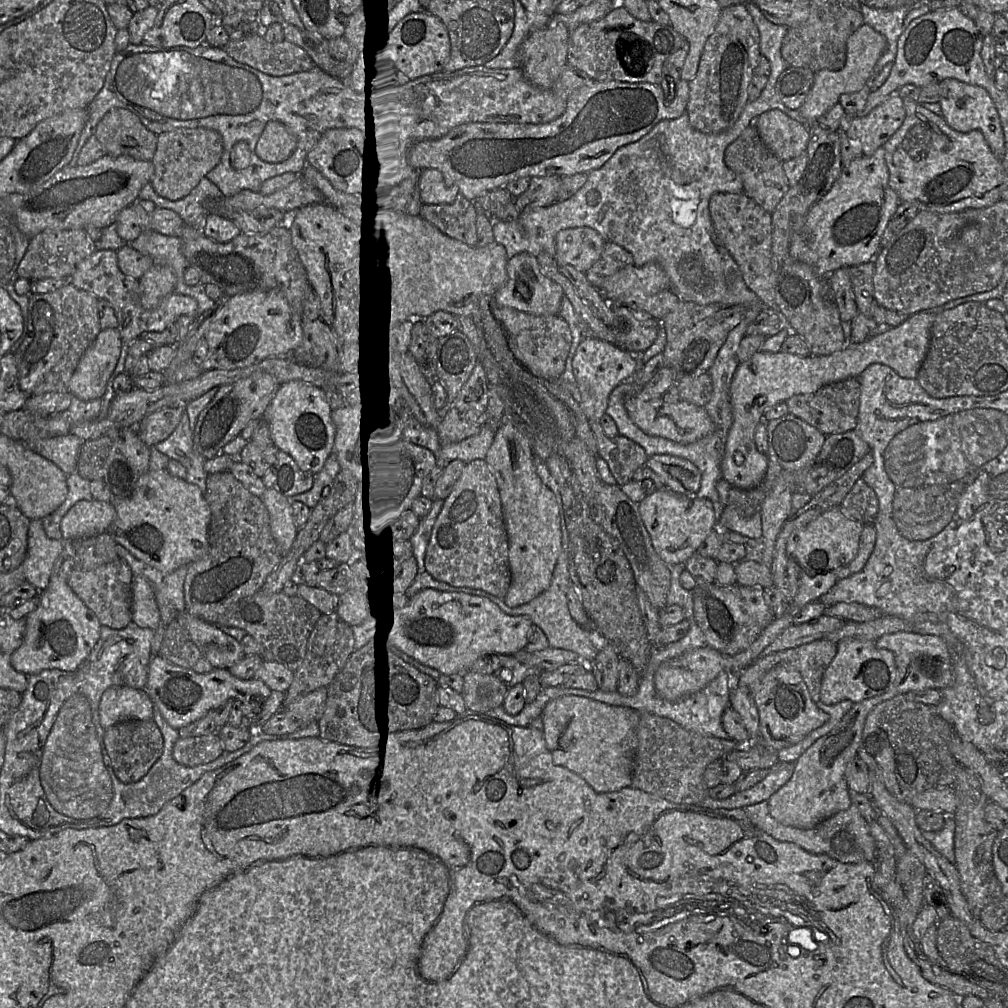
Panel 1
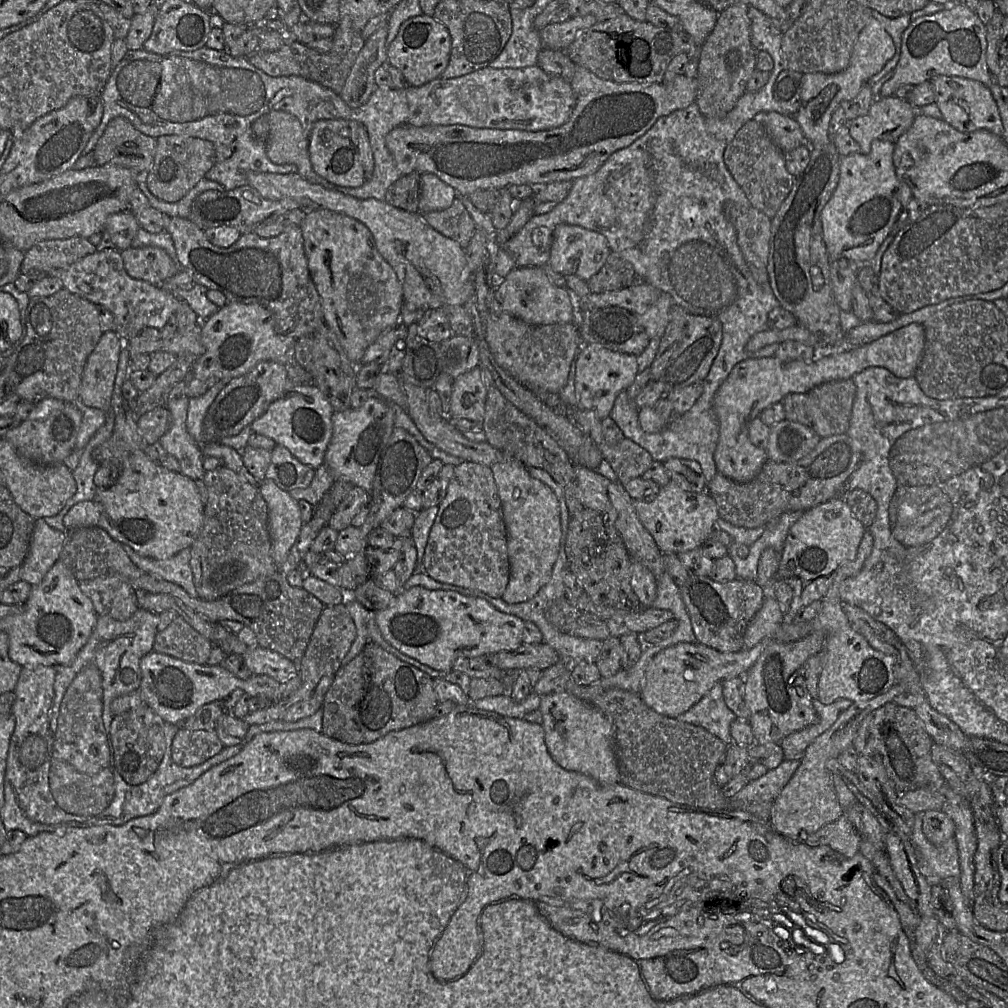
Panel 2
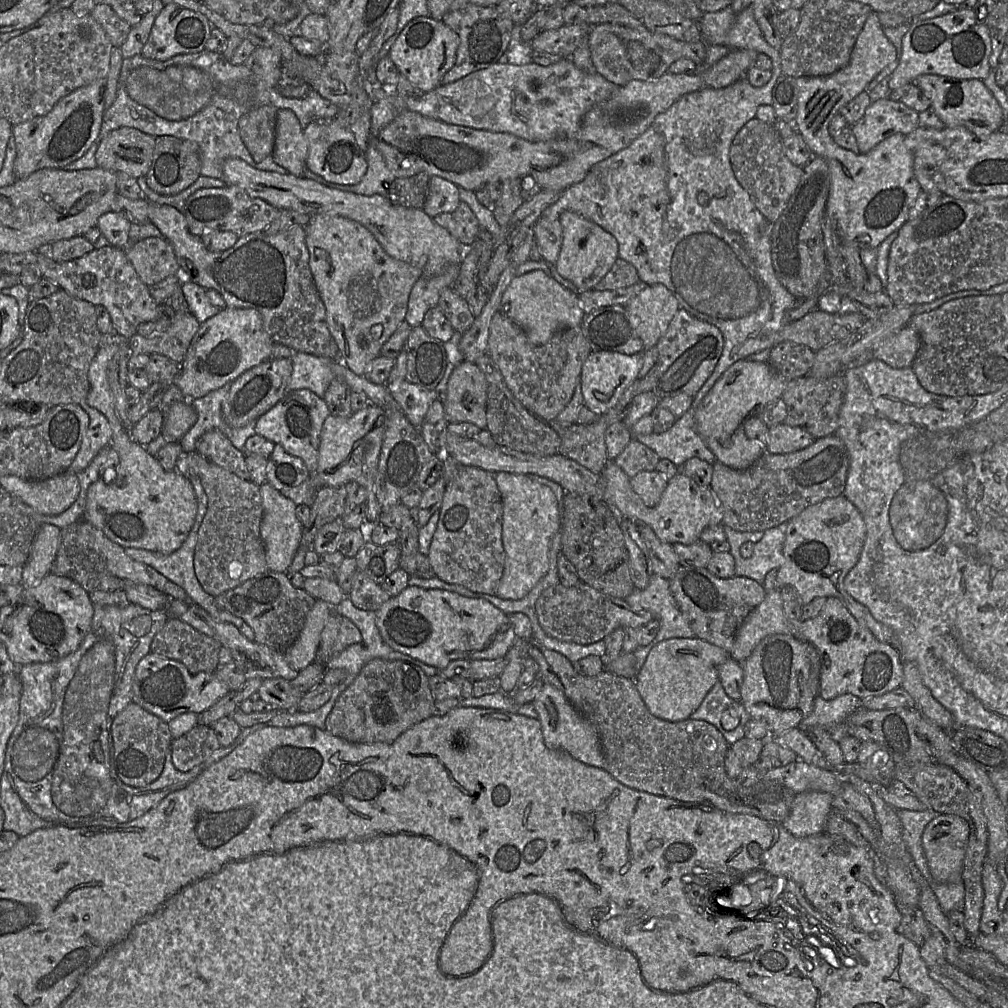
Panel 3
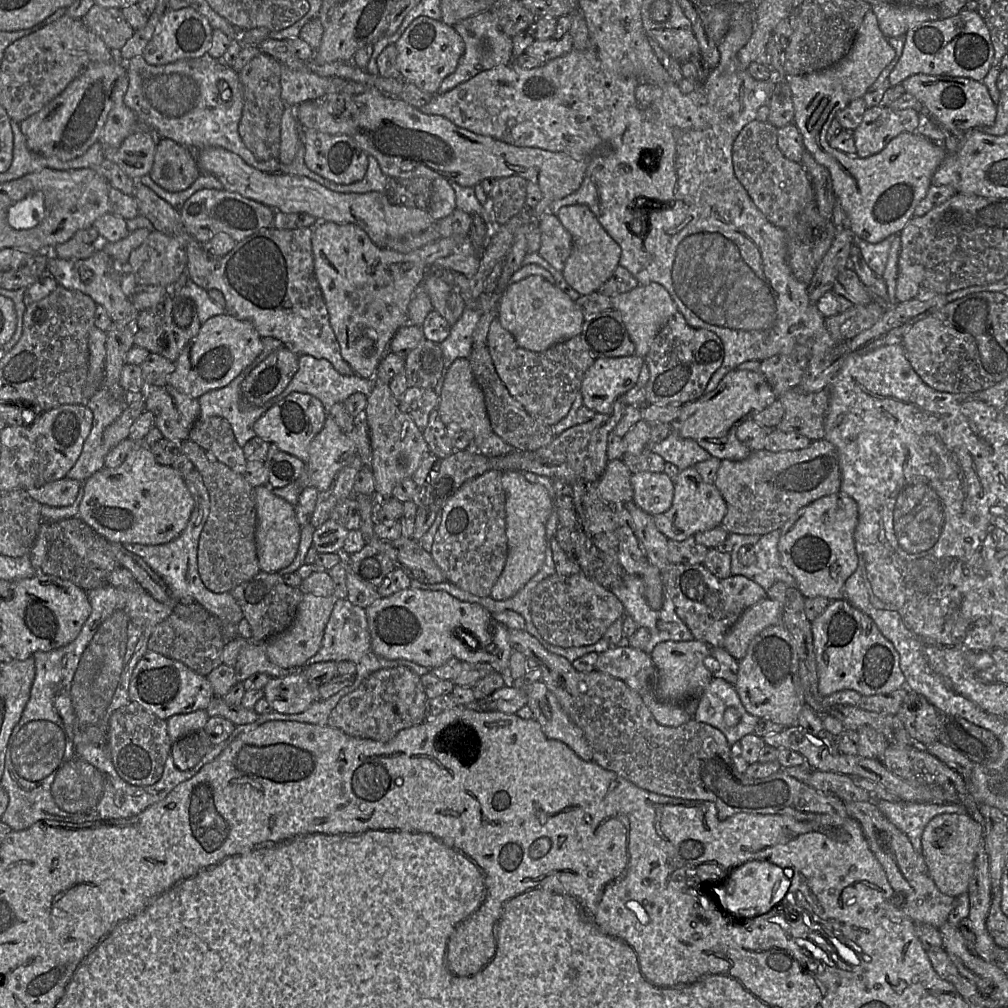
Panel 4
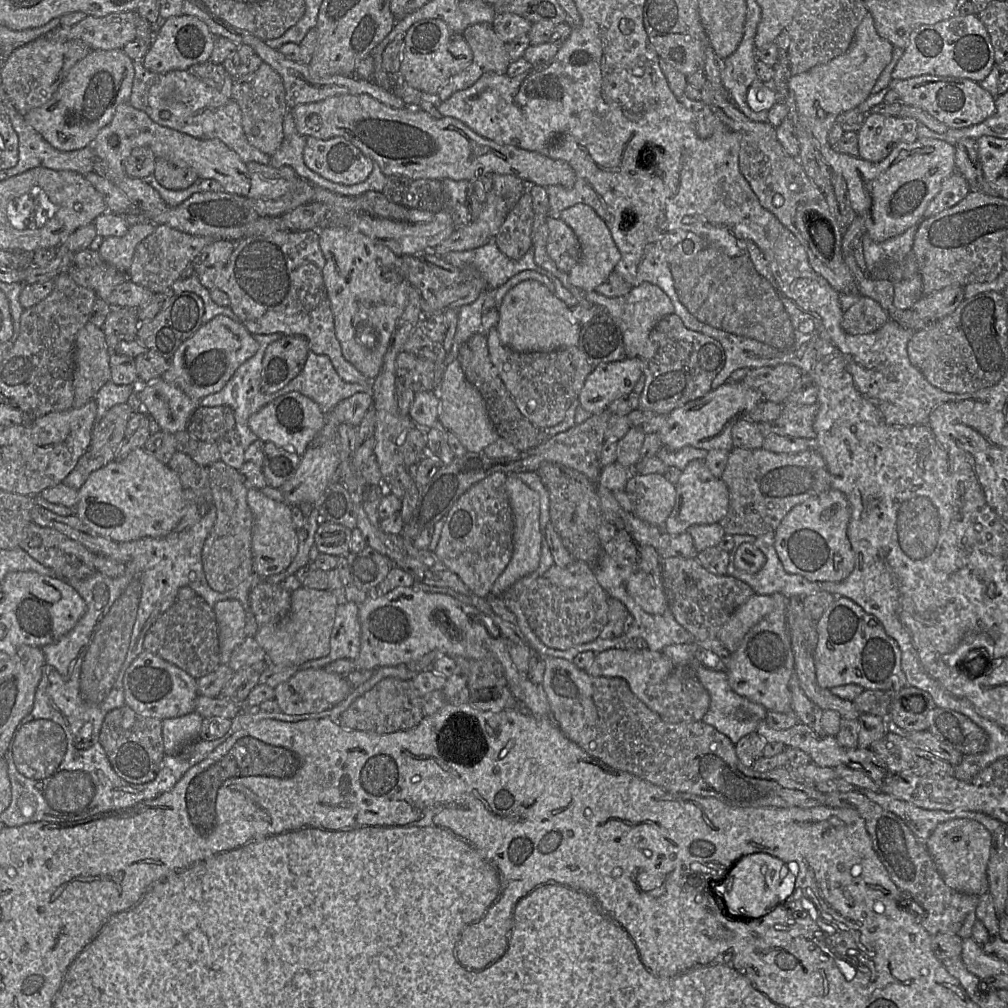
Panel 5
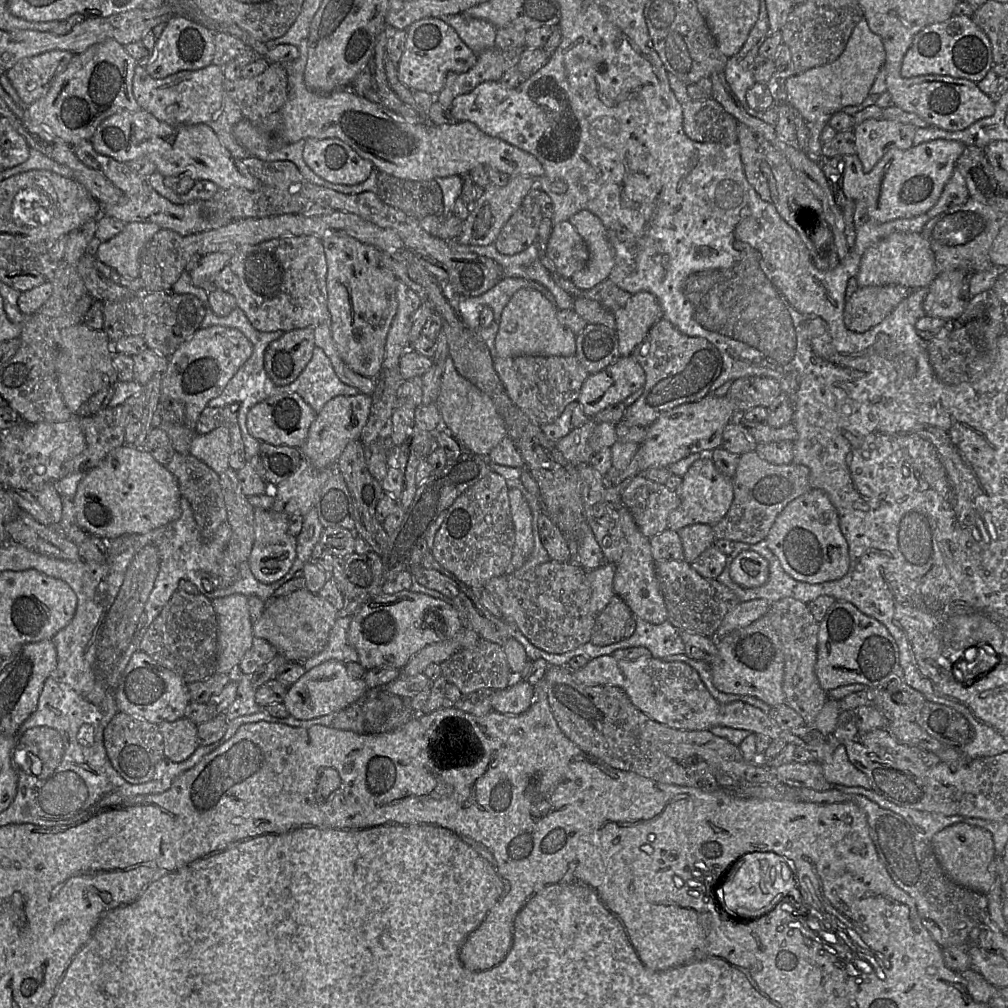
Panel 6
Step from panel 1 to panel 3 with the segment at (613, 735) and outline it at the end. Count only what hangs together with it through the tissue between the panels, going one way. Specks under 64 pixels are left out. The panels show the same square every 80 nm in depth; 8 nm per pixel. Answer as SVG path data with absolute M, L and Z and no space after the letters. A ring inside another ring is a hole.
M545 683L532 703L539 715L538 719L547 747L566 750L573 758L586 765L605 768L605 759L596 727L571 705L558 688Z

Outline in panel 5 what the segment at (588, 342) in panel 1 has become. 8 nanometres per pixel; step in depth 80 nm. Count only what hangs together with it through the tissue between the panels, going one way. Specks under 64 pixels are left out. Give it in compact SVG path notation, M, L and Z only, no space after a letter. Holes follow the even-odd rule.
M639 357L601 363L586 378L578 398L580 404L593 415L608 410L612 402L633 391L642 375Z

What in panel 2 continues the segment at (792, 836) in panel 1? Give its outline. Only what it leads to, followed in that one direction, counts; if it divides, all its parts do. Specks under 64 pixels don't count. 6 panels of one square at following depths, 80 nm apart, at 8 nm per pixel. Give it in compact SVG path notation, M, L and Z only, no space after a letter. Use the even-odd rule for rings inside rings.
M844 813L837 820L806 836L802 842L809 846L826 845L841 855L851 858L860 851L861 839L862 836Z

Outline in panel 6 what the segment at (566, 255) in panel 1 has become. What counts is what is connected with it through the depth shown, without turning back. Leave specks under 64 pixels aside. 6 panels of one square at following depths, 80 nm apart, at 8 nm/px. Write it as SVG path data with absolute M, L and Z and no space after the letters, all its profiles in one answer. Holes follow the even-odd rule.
M581 210L569 222L589 249L587 264L571 277L575 286L588 290L606 280L614 266L615 256L602 221L591 211Z

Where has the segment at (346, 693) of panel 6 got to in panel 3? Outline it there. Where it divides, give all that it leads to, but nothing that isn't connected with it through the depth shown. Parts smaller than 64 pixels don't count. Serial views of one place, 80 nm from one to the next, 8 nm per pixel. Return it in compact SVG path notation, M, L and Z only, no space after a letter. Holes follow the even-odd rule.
M267 678L257 691L260 699L271 704L273 709L296 711L304 693L295 688L291 681L283 678Z

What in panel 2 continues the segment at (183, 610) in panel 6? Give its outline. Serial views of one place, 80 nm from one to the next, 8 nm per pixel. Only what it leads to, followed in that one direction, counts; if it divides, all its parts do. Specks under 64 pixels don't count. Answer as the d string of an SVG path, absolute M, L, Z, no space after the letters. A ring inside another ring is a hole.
M178 616L166 629L157 633L153 651L185 662L206 665L213 646L209 639Z

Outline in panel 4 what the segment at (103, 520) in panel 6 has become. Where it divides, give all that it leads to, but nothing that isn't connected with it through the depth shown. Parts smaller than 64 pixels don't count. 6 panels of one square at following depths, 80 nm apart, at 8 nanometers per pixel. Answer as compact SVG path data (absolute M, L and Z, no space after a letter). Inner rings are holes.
M148 447L132 449L120 466L103 467L85 480L79 517L110 542L165 544L188 524L194 499L183 477L171 466L158 464Z

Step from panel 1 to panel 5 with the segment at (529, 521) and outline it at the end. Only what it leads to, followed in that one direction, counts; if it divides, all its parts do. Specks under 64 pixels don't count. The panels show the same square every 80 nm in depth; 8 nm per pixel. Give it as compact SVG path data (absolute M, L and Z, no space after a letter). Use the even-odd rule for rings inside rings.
M507 476L506 490L514 519L514 547L509 564L491 589L491 595L496 597L501 597L501 595L518 580L534 572L538 568L541 556L541 543L543 540L543 532L540 523L539 494L515 476Z

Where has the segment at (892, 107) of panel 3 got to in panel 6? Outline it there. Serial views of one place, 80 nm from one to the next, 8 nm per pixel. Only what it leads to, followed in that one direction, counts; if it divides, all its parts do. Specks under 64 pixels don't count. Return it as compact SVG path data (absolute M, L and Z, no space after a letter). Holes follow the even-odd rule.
M868 119L854 128L856 154L865 173L870 172L890 149L913 146L917 127L886 119Z

